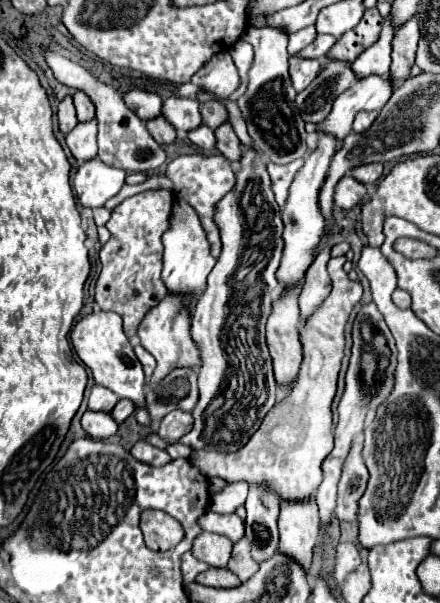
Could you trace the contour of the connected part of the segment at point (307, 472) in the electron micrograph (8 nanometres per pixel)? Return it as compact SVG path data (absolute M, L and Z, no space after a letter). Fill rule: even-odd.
M346 256L330 258L328 274L332 280L332 292L322 302L320 310L316 310L308 322L300 324L304 360L292 392L266 414L258 432L236 454L222 456L220 452L194 450L190 462L196 464L204 476L222 476L228 482L260 484L274 490L280 500L304 500L316 496L324 456L328 456L334 446L330 406L336 394L336 380L344 356L344 324L363 294L361 283L350 280L342 270L344 262Z

